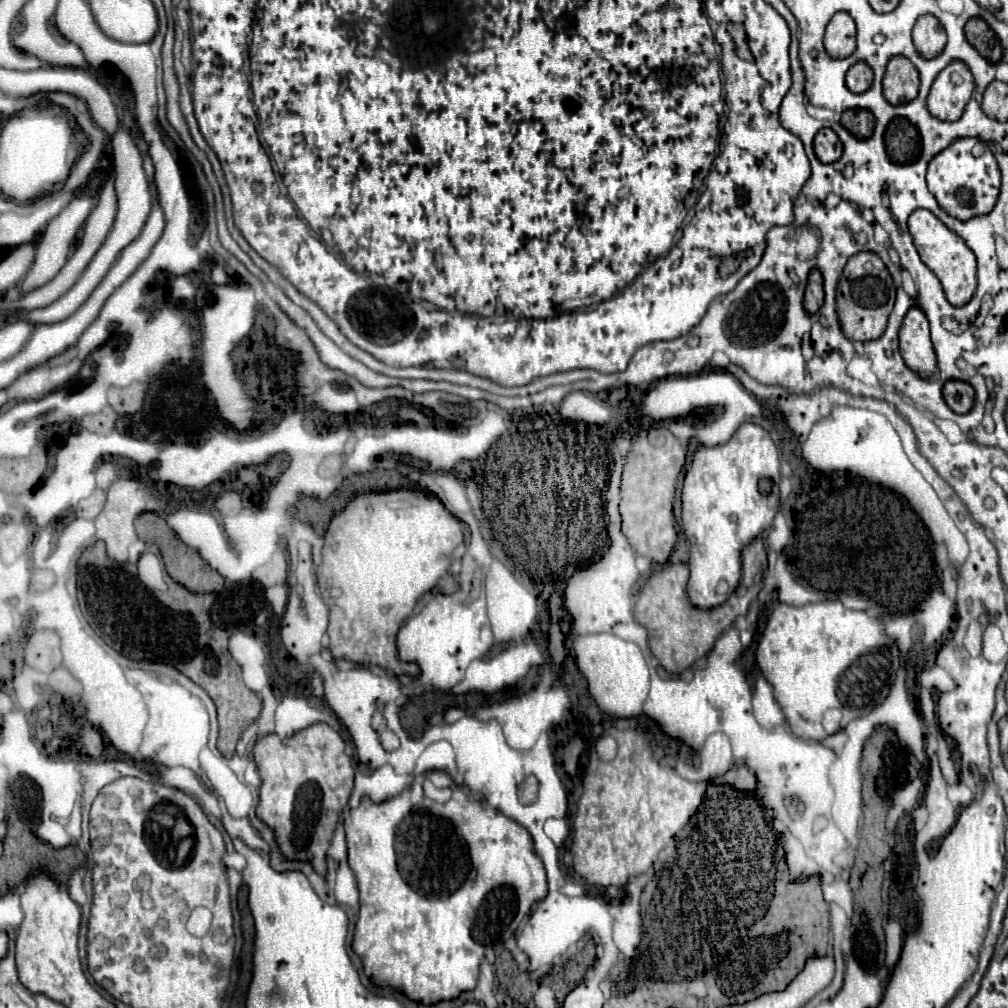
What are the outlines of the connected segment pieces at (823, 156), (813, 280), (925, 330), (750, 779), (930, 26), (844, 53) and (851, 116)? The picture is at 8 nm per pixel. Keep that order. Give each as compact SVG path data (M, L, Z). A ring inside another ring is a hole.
M831 128L819 130L817 136L815 136L813 146L815 146L817 158L819 158L821 162L825 162L825 164L839 160L841 154L843 154L843 144L841 144L839 136L837 136Z
M815 268L809 274L809 284L805 290L805 310L807 312L817 312L825 302L825 294L823 294L823 274Z
M913 306L907 312L899 330L899 346L903 360L911 370L925 378L935 370L935 352L929 340L929 320L921 308Z
M745 766L731 768L727 774L727 782L737 786L737 788L743 788L743 790L755 790L757 788L757 776Z
M923 14L917 18L913 26L913 40L921 56L937 56L945 44L947 44L947 34L943 32L943 26L939 20L931 14Z
M837 12L825 30L825 50L833 58L847 58L855 50L855 20L847 12Z
M847 110L841 116L841 124L859 140L865 140L873 134L875 116L869 110Z

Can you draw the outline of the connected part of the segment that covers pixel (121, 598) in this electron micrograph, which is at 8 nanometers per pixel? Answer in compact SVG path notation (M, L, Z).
M103 542L85 548L79 562L77 584L83 594L83 612L91 628L121 654L141 660L163 660L179 668L195 684L199 684L215 702L219 718L217 748L225 758L235 756L235 746L243 730L259 716L261 698L249 690L241 678L241 666L227 650L229 630L217 628L211 622L209 606L215 594L195 594L167 576L167 592L151 592L137 582L135 566L125 562L117 564L103 552Z

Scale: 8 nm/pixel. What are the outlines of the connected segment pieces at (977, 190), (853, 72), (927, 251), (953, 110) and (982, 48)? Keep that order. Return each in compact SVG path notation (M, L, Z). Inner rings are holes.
M957 138L929 162L927 186L943 210L959 220L969 220L971 216L991 212L999 196L1001 174L997 168L997 160L985 140Z
M857 62L847 70L847 88L851 92L865 92L873 82L873 70L865 62Z
M917 208L909 216L907 224L909 224L909 232L913 236L913 242L921 260L941 280L947 300L955 306L967 304L971 296L975 294L975 286L977 286L977 260L975 260L973 250L963 242L961 236L949 230L931 210Z
M953 60L935 78L929 96L931 100L927 98L927 108L939 120L959 120L965 104L971 100L973 88L973 74L967 64Z
M971 18L965 24L965 36L969 44L973 44L975 50L981 56L985 56L989 62L995 64L1001 60L1001 42L983 18Z

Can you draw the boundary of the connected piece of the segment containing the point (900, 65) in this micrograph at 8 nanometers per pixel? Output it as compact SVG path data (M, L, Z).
M895 56L887 64L883 78L883 94L891 104L907 104L917 98L919 72L905 56Z

